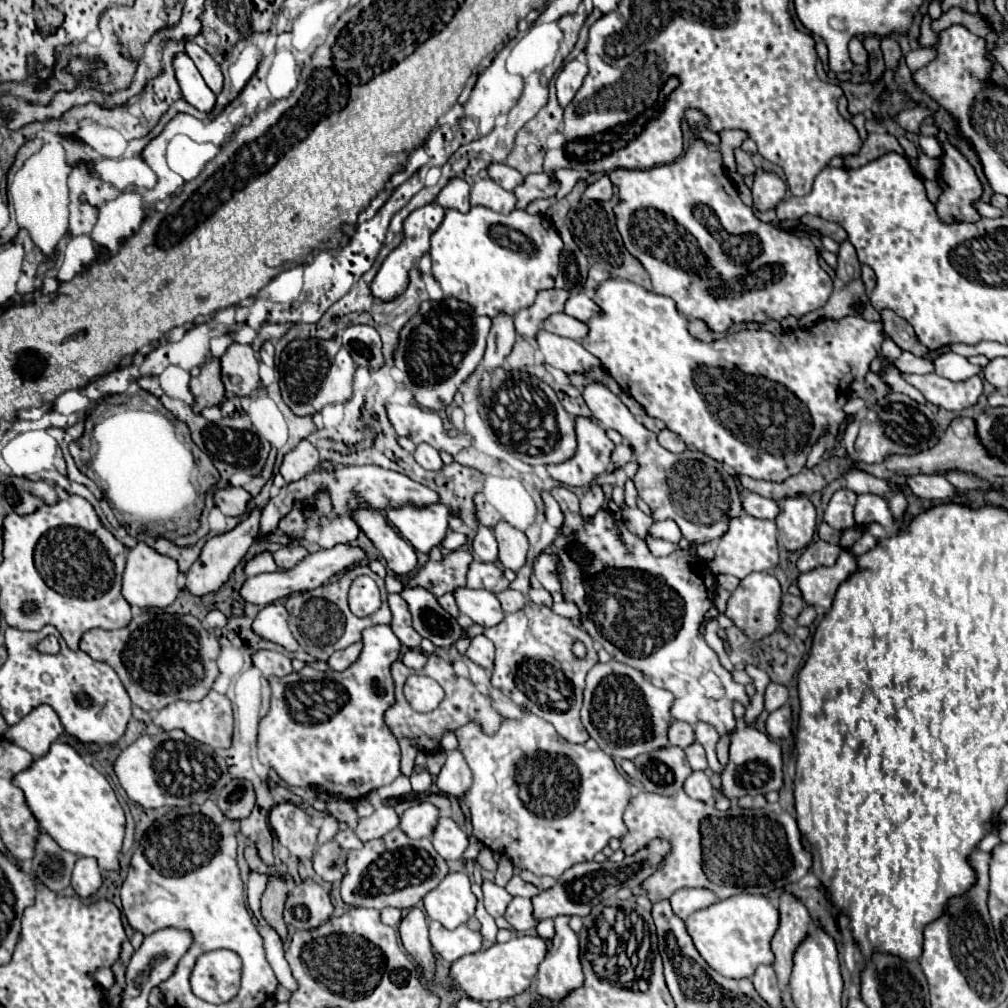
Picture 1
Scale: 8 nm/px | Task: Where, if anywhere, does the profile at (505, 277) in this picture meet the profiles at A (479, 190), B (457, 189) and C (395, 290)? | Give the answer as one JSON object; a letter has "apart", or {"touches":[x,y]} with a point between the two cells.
{"A":{"touches":[494,210]},"B":{"touches":[459,210]},"C":{"touches":[435,230]}}

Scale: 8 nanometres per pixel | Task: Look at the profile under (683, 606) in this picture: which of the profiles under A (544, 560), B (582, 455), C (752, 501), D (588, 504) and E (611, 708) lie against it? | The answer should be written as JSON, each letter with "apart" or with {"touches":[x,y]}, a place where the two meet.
{"A":{"touches":[557,568]},"B":{"touches":[566,486]},"C":"apart","D":{"touches":[582,515]},"E":{"touches":[650,682]}}

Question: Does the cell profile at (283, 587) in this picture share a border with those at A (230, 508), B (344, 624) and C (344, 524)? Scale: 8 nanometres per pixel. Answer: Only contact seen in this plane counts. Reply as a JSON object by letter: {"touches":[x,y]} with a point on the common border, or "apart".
{"A":"apart","B":{"touches":[308,590]},"C":{"touches":[334,545]}}

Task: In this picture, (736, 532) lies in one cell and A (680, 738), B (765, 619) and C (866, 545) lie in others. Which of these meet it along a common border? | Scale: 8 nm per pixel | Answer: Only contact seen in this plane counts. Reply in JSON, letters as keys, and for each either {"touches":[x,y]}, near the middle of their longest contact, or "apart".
{"A":"apart","B":{"touches":[753,572]},"C":"apart"}

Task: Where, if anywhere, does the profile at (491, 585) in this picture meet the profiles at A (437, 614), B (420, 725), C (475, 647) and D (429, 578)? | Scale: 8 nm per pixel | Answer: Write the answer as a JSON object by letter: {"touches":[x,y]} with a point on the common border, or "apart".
{"A":"apart","B":"apart","C":"apart","D":{"touches":[467,572]}}

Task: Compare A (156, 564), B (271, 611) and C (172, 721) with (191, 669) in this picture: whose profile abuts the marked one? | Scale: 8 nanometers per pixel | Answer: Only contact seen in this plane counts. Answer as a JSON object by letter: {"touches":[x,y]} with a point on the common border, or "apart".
{"A":{"touches":[149,608]},"B":"apart","C":{"touches":[185,700]}}

